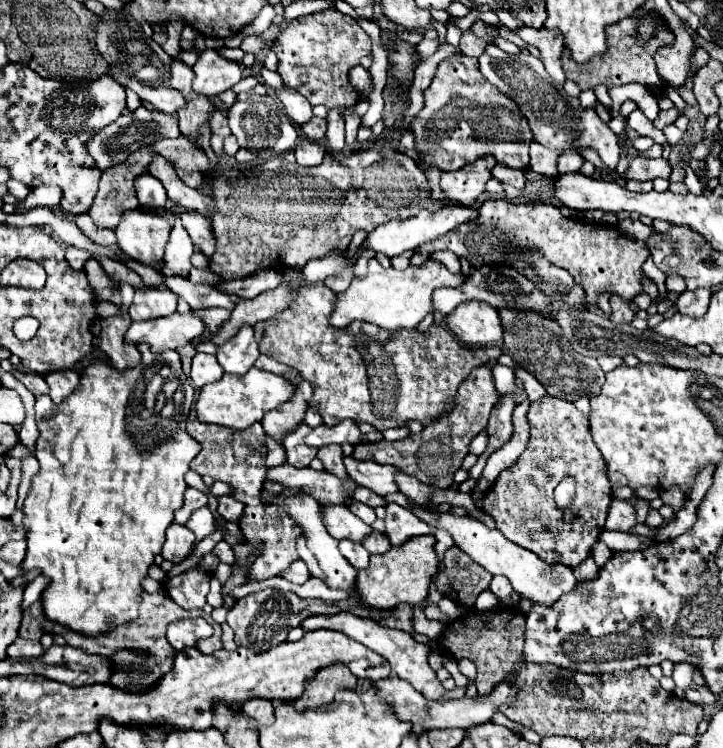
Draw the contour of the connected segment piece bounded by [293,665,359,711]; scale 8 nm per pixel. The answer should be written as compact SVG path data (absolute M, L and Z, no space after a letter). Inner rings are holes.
M343 665L325 667L323 671L319 671L315 675L315 679L311 679L307 683L305 693L301 695L301 699L297 699L293 703L293 707L297 711L321 707L323 703L331 703L333 695L339 689L357 689L357 683L359 683L359 679L351 671L347 671L347 667L343 667Z

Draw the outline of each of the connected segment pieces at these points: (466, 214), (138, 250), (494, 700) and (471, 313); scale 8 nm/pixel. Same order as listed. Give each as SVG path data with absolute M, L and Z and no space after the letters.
M445 205L439 211L421 211L417 217L409 217L405 221L391 221L385 225L379 225L375 231L369 233L367 241L365 241L365 249L375 251L375 253L385 253L387 257L397 257L407 249L415 249L439 235L445 235L447 231L451 231L451 227L457 227L461 223L473 221L477 219L477 211L469 209L469 207L453 207L453 205Z
M137 207L121 215L121 223L115 229L119 247L145 265L157 265L163 259L165 245L171 233L171 221L151 209Z
M391 675L387 679L381 679L381 681L375 681L375 687L379 687L379 699L387 699L387 703L391 703L391 711L395 711L395 715L399 715L399 719L403 721L409 721L413 725L421 725L425 731L431 731L431 729L447 729L447 727L473 727L473 725L481 725L481 723L487 723L491 721L491 715L495 711L499 711L501 705L509 705L515 701L515 687L511 687L507 681L505 683L499 683L499 687L495 687L495 691L487 697L475 697L475 699L469 699L469 697L463 697L463 699L441 699L441 701L429 701L425 699L419 691L415 691L411 687L411 683L399 679L397 675Z
M461 303L451 315L445 317L445 323L461 341L469 345L483 347L503 341L499 313L487 303Z

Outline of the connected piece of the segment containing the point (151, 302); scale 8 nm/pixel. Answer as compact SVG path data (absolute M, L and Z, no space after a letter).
M135 289L133 303L129 307L129 315L133 321L147 321L157 317L167 317L175 313L177 297L169 289Z

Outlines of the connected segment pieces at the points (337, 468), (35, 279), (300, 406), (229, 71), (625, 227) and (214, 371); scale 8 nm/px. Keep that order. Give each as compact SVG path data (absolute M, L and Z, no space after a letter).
M331 443L327 447L321 447L319 453L317 453L317 457L323 461L325 471L333 473L339 479L349 479L349 475L345 471L345 465L343 465L343 453L341 453L341 447L339 445Z
M26 258L10 262L1 273L3 285L19 285L25 289L41 289L46 279L47 274L40 263Z
M303 379L295 389L293 399L289 399L279 409L273 409L263 417L261 425L263 425L265 433L271 439L275 439L279 445L283 445L285 435L295 431L295 427L303 421L303 415L305 415L305 411L309 407L307 405L309 399L311 399L311 385Z
M205 49L199 55L199 61L193 65L193 71L193 91L209 99L217 97L223 91L229 91L235 83L241 81L239 63L221 57L213 49Z
M624 219L619 222L620 231L628 237L646 241L651 234L651 229L640 220Z
M197 353L193 357L193 365L191 365L191 379L195 383L195 387L203 387L207 383L215 383L223 377L223 369L217 363L215 355L205 355L205 353Z

